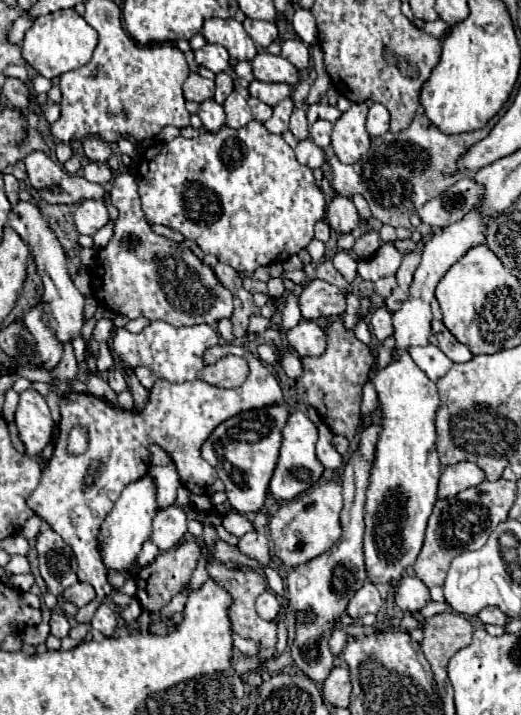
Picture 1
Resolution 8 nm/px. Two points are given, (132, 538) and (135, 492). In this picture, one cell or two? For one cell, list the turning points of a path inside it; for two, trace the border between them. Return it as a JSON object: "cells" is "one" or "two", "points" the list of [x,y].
{"cells":"one","points":[[136,516]]}

